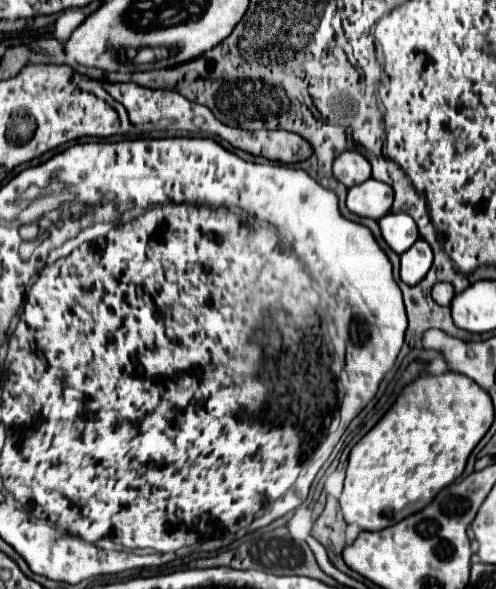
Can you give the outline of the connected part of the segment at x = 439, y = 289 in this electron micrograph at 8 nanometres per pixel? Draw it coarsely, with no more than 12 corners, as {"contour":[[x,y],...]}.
{"contour":[[449,282],[433,286],[433,300],[449,306],[455,292]]}

